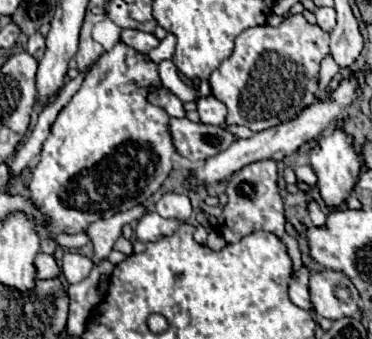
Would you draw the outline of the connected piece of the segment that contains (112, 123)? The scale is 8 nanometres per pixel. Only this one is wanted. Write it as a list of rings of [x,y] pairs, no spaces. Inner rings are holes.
[[[118,42],[88,68],[80,90],[60,110],[50,136],[42,146],[42,158],[30,176],[30,194],[38,208],[50,218],[52,228],[48,230],[52,234],[78,234],[90,222],[144,204],[172,172],[172,156],[176,154],[176,148],[172,146],[172,134],[168,130],[170,118],[160,106],[148,102],[144,86],[162,86],[158,64],[146,54],[132,50],[132,46]]]

